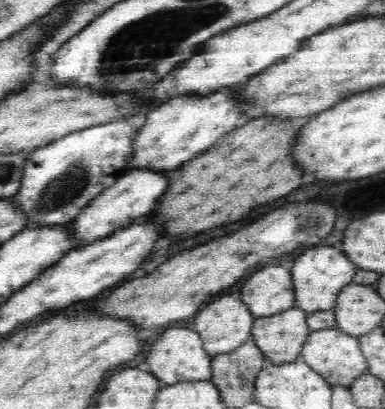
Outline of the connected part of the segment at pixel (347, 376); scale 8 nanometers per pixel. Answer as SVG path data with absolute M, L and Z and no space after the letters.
M338 327L317 329L309 333L305 345L302 346L303 361L312 367L323 379L332 386L349 386L357 377L367 373L368 365L359 340Z

